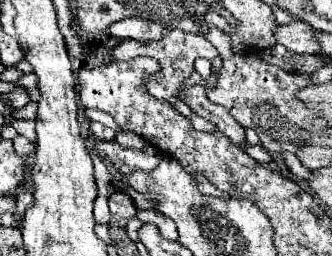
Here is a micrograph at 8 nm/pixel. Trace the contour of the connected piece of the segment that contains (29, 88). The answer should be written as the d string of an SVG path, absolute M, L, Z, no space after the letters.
M21 75L19 79L17 79L17 87L21 87L21 89L25 89L27 93L29 93L29 99L31 101L37 101L37 83L35 83L37 79L35 79L35 75Z

